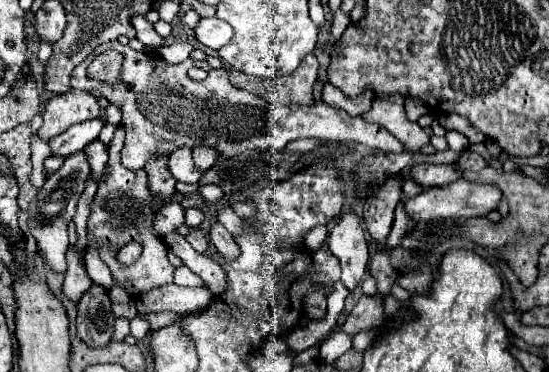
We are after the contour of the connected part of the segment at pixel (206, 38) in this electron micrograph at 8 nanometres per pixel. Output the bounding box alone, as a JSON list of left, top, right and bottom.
[195,17,233,49]

